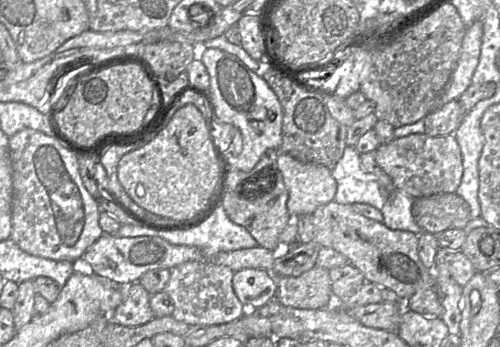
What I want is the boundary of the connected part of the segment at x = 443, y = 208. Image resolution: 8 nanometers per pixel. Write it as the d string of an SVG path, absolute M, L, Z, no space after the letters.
M456 192L414 198L412 216L423 232L433 235L465 228L471 220L469 204Z

